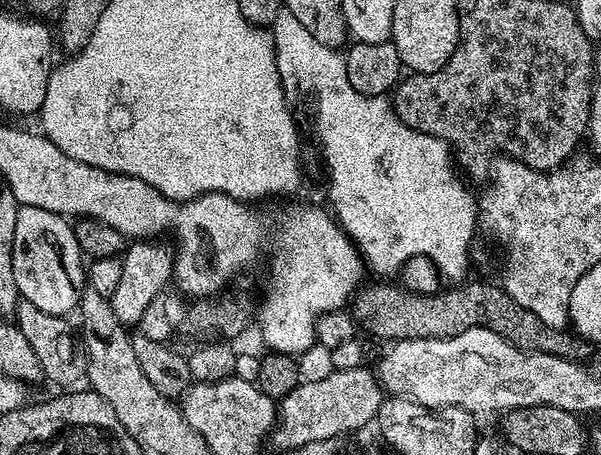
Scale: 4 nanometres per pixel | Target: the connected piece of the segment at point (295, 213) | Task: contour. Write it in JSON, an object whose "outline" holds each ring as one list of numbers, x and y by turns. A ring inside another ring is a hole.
{"outline":[[296,204,293,208,288,208,280,216,280,233,276,236,276,241,272,244,272,265,269,266,268,272,272,277,268,280,268,289,264,292,264,301,259,301,258,304,258,326,260,322,260,336,269,344,273,353,282,356,299,357,301,352,304,352,311,344,316,343,316,320,322,314,326,314,330,310,338,310,344,308,356,295,358,289,365,283,364,268,366,272,366,261,360,254,359,248,353,244,352,239,347,232,340,227,335,215,331,211,323,212,320,208,315,208,312,204]]}

